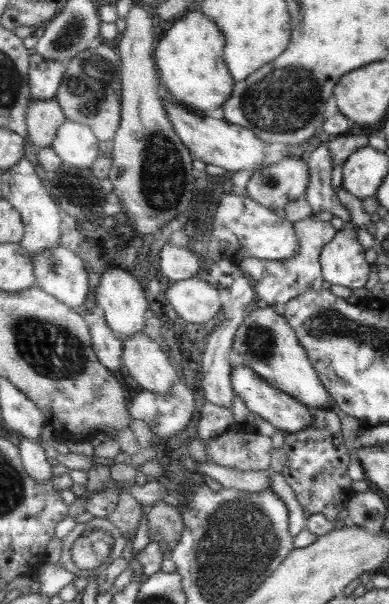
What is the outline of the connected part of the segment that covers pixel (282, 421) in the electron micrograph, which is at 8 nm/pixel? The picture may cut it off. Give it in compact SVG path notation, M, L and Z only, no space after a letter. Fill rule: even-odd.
M232 363L230 381L234 394L242 400L248 411L269 423L273 429L279 429L282 432L299 432L312 425L313 417L311 411L306 406L303 406L302 402L267 384L249 367L241 363Z

